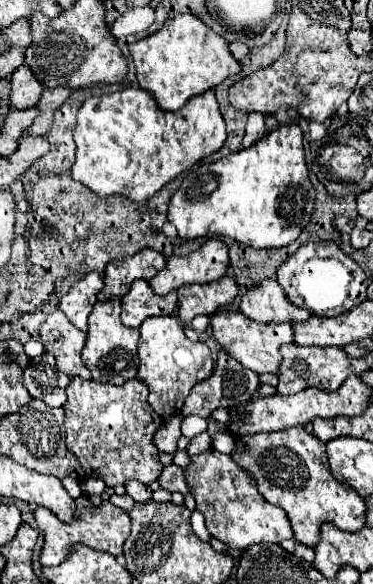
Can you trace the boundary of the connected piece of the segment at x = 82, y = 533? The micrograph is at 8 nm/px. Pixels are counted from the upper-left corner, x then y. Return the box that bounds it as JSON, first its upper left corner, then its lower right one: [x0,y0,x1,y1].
[34,496,130,566]

